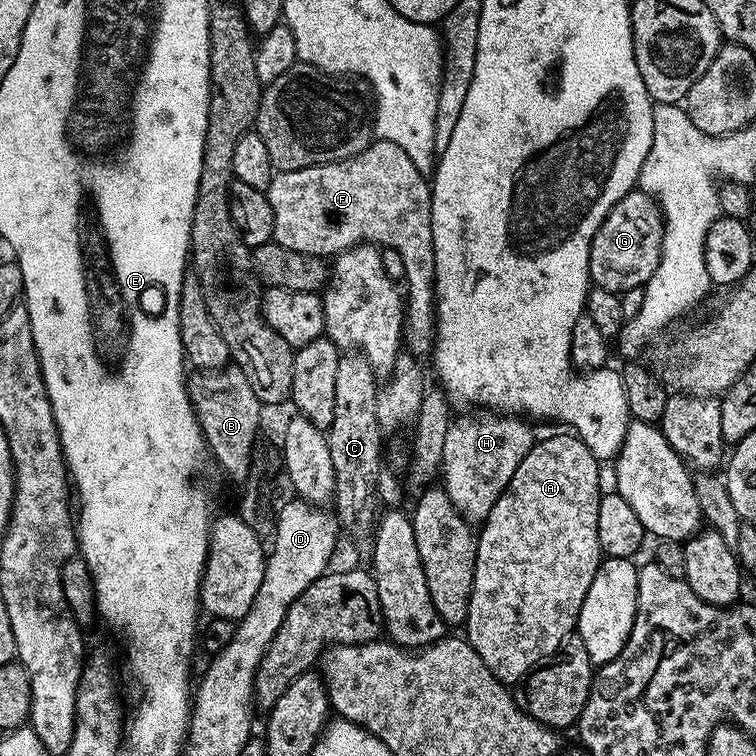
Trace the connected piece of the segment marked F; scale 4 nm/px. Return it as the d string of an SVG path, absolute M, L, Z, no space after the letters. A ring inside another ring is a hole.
M373 139L366 150L345 160L306 166L302 170L276 172L267 190L274 210L272 240L286 250L307 256L332 258L355 244L367 242L385 249L393 248L404 263L408 292L416 296L406 304L406 352L409 356L428 358L436 339L436 267L434 266L434 230L432 229L432 186L429 177L398 146L389 140Z

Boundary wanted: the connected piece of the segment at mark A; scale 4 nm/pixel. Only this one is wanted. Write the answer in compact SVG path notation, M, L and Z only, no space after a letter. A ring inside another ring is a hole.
M575 434L568 436L548 436L545 440L537 439L531 450L518 462L518 470L514 470L514 478L506 486L506 490L494 502L494 510L484 520L478 532L476 542L476 565L474 566L474 582L470 594L470 606L466 621L466 639L474 650L478 650L478 658L486 662L490 674L497 676L506 686L516 686L523 681L524 677L533 668L545 663L549 658L555 657L561 648L565 647L566 641L575 633L578 614L582 610L582 602L586 598L586 590L590 590L590 582L594 582L594 574L600 568L602 553L598 542L598 506L602 495L600 488L601 461L586 446L586 442Z

